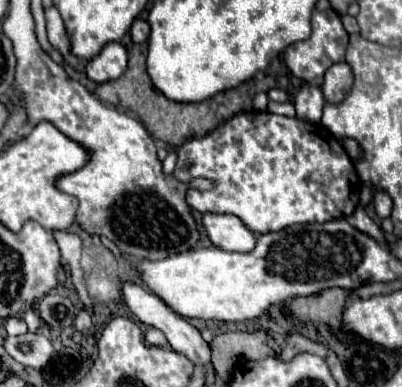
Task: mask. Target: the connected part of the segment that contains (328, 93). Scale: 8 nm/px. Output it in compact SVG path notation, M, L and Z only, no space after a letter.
M337 62L325 72L325 82L323 82L323 94L325 100L331 104L339 104L351 90L353 86L353 70L347 62Z

